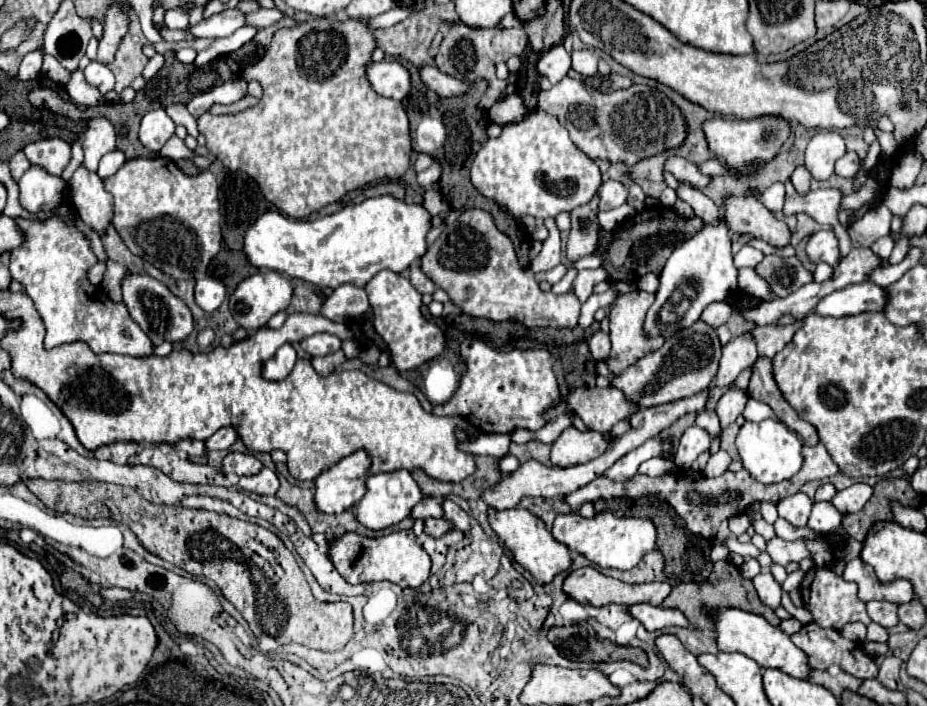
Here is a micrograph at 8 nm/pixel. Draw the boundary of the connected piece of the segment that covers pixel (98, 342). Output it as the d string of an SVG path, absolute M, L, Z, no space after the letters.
M50 215L44 221L24 217L16 217L14 221L24 233L24 241L10 253L10 275L24 285L26 295L34 301L46 325L46 349L84 341L96 355L120 353L136 359L154 355L152 341L130 317L126 305L122 301L114 303L104 295L100 285L88 281L88 269L98 259L92 251L90 239L74 223L60 215Z

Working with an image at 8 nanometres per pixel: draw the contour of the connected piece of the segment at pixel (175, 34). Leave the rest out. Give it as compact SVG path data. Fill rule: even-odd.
M152 23L158 31L160 31L160 35L162 35L162 39L164 41L180 41L180 39L194 39L192 35L188 35L186 31L182 33L182 31L178 31L178 29L168 29L164 23Z

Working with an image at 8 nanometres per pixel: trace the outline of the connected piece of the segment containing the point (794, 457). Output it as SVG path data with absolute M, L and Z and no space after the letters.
M764 419L760 423L746 421L736 437L736 447L744 463L744 469L760 483L780 483L784 479L790 479L800 471L804 463L802 441L792 431L788 431L784 423L776 419Z

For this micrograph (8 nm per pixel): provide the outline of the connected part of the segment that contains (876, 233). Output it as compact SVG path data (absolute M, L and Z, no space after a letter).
M882 203L870 209L862 219L858 219L848 228L848 232L854 247L870 247L876 239L890 233L890 221L892 213Z

